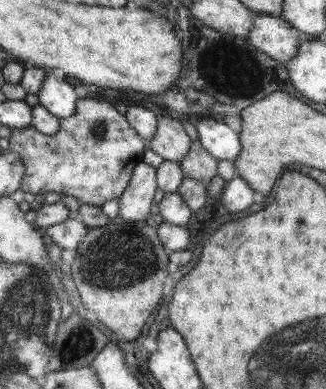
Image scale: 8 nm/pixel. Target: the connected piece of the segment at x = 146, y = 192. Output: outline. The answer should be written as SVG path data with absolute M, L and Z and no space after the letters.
M143 160L132 170L128 184L118 199L118 220L127 222L143 221L149 214L149 208L153 204L153 192L155 192L155 168L145 164Z

